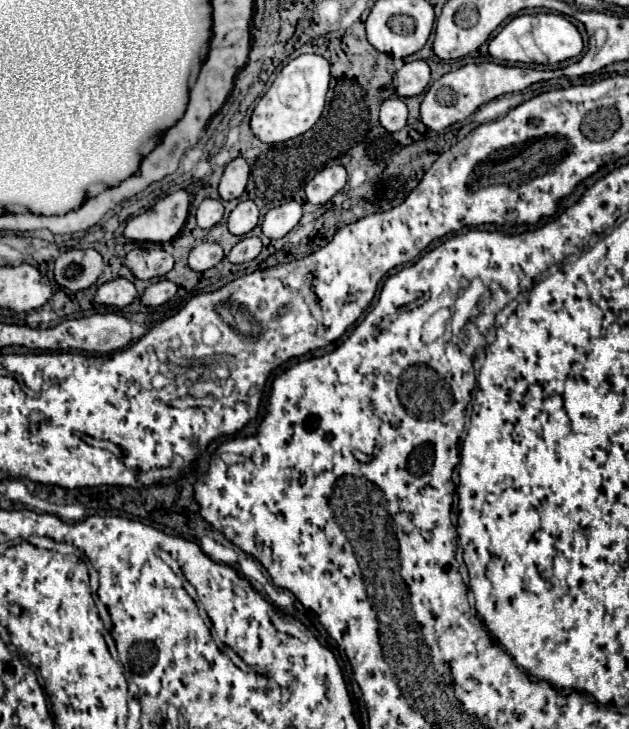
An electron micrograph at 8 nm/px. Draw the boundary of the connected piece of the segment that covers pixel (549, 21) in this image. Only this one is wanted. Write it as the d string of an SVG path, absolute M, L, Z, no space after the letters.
M540 12L540 14L524 14L512 18L488 44L488 52L492 58L506 62L524 62L524 64L542 64L552 66L564 60L570 60L582 52L582 36L578 28L568 22L560 14Z

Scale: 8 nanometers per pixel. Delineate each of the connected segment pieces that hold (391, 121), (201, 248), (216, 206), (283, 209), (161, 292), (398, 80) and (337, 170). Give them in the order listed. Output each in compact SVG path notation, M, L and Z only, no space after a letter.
M392 96L392 98L382 102L382 106L380 106L380 124L388 132L402 130L406 126L406 120L408 120L408 108L398 96Z
M202 242L192 248L188 256L188 266L196 272L214 268L222 260L222 248L216 242Z
M212 198L204 200L196 210L196 220L198 220L200 228L212 228L214 224L218 224L222 220L222 216L224 216L222 202L212 200Z
M286 202L266 212L262 232L268 238L282 238L300 222L300 218L302 218L302 206L298 202Z
M158 280L158 282L150 284L144 290L144 294L142 294L140 300L142 300L144 306L162 306L162 304L166 304L176 294L176 290L178 290L178 286L174 282L170 282L170 280Z
M414 60L410 64L404 64L394 74L394 88L400 98L422 94L428 82L430 82L430 68L424 60Z
M330 166L318 172L306 184L306 198L312 204L326 204L336 192L340 192L346 184L346 170L344 166Z

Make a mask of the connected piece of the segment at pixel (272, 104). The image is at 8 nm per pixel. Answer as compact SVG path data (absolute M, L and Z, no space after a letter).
M302 54L288 62L272 82L270 90L258 100L252 118L250 130L252 134L268 144L284 142L296 138L310 130L322 114L326 92L330 82L330 64L318 54Z

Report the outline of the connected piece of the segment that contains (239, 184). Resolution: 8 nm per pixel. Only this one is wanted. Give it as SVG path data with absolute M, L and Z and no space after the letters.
M234 158L226 168L224 174L220 178L220 186L218 192L222 196L222 200L234 200L238 198L248 182L250 176L250 166L246 164L244 158Z

